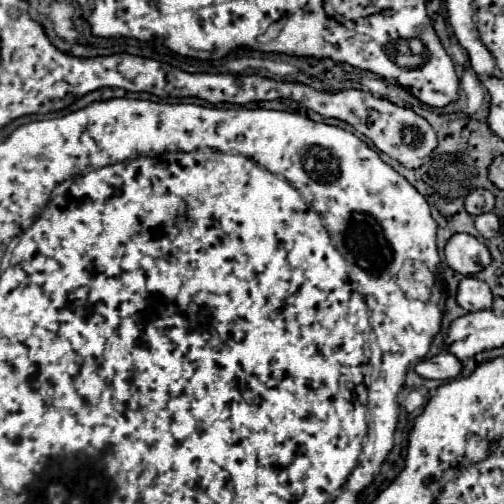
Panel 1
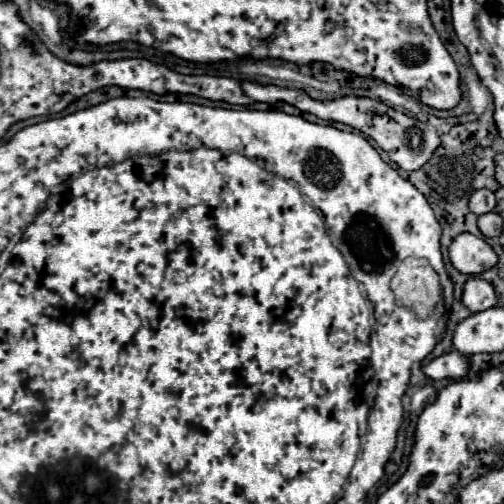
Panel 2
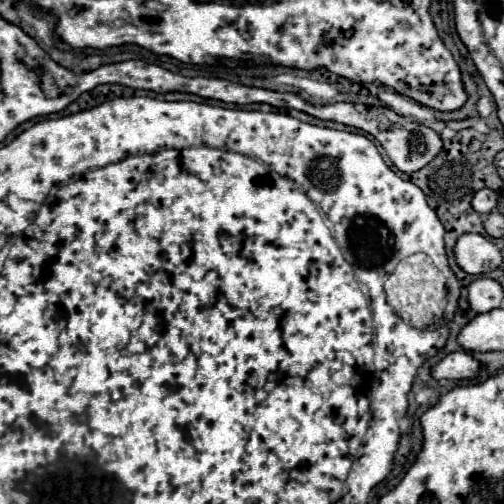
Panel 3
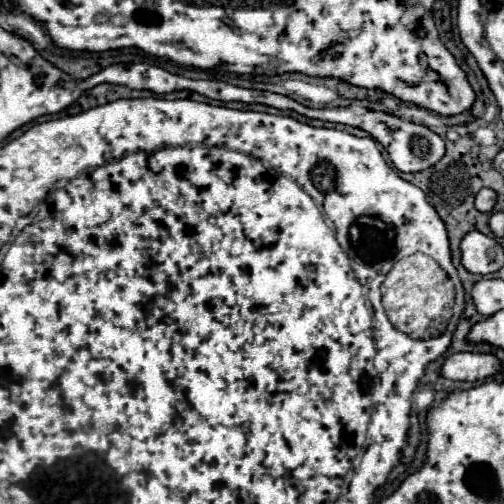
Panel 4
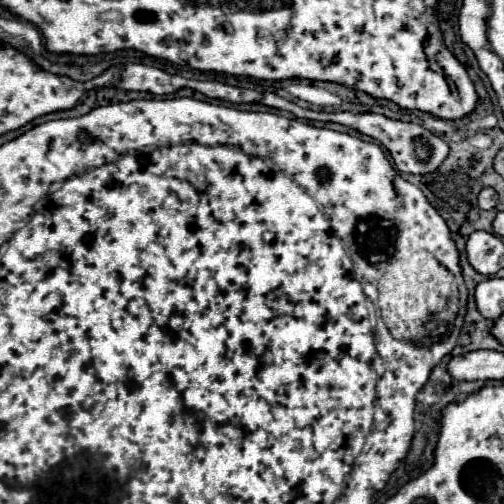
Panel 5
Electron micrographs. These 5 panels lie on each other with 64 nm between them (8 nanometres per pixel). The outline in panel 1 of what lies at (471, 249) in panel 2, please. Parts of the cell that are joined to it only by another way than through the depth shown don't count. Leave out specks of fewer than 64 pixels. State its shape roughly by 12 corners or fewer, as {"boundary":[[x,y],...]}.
{"boundary":[[470,234],[444,248],[446,264],[464,276],[490,264],[490,252]]}

